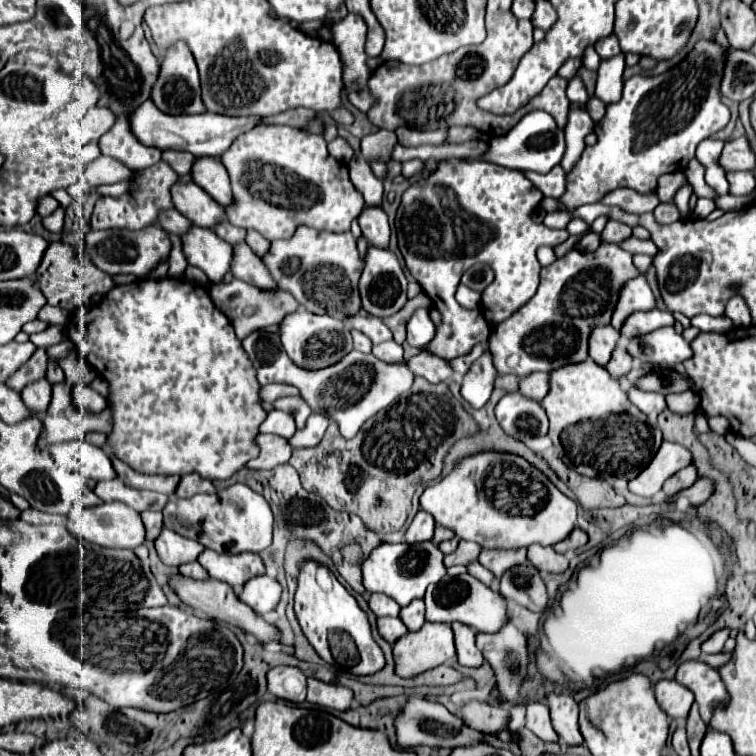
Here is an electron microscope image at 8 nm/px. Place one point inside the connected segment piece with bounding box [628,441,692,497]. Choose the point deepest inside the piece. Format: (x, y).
(671, 457)

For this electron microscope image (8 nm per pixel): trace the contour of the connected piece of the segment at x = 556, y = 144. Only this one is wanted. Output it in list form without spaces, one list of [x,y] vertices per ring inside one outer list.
[[[530,111],[506,135],[492,139],[488,153],[480,159],[492,161],[508,169],[518,169],[518,171],[530,169],[536,173],[548,173],[554,165],[560,165],[564,151],[566,151],[564,129],[558,127],[554,117],[548,115],[546,111]]]

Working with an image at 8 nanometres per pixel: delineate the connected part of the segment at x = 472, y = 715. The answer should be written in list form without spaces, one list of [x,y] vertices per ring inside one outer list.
[[[468,701],[462,705],[460,715],[464,719],[464,723],[472,729],[480,729],[482,733],[488,735],[496,735],[500,737],[502,733],[510,733],[508,729],[508,721],[510,721],[510,713],[502,707],[502,705],[488,705],[482,701]]]

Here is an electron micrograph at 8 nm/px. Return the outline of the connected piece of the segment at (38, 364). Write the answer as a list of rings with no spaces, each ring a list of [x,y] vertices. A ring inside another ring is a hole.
[[[40,347],[34,357],[30,357],[30,361],[20,367],[16,371],[16,375],[12,375],[12,381],[8,381],[8,387],[14,389],[14,391],[22,391],[26,385],[34,383],[34,381],[40,381],[46,377],[46,361],[48,361],[48,355],[46,351]]]

